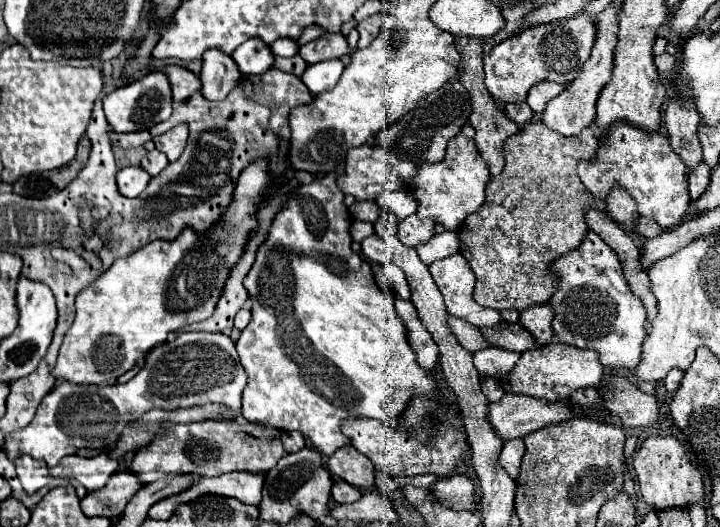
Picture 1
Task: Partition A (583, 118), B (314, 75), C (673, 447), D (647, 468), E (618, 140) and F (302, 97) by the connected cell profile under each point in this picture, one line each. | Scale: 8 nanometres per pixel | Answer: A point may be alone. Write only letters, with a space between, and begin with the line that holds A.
A
B
C D
E
F

